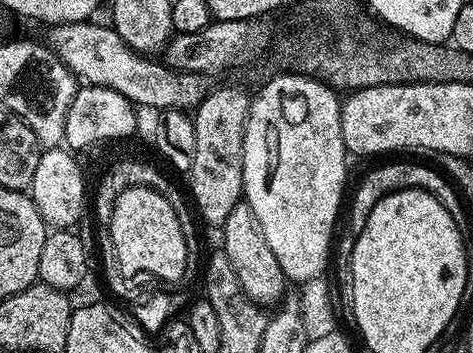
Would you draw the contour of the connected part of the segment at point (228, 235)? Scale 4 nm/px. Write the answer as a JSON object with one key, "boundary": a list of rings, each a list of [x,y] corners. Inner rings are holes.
{"boundary":[[[245,203],[232,207],[228,219],[220,227],[222,233],[221,252],[232,263],[236,275],[240,279],[240,285],[244,287],[246,294],[257,301],[263,307],[274,307],[283,300],[288,278],[276,263],[276,255],[272,255],[272,247],[268,247],[268,239],[264,239],[264,231],[260,231],[260,219],[256,219],[256,211]]]}

